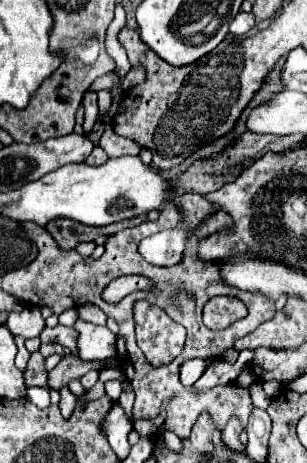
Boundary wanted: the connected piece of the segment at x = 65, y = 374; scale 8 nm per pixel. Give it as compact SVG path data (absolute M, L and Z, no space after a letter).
M71 354L64 356L59 361L59 365L49 371L49 385L51 385L51 389L59 391L61 387L69 385L69 381L80 379L91 369L101 369L101 363L99 361L82 361Z

